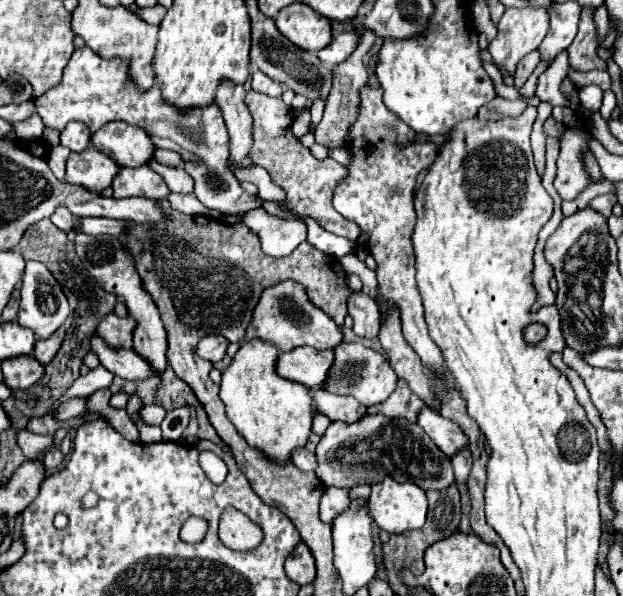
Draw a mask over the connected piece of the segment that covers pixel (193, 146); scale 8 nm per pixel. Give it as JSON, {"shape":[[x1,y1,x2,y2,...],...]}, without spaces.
{"shape":[[86,46,74,50,58,86,38,96,34,104,48,128,62,130,68,122,76,120,84,122,90,132,96,132,106,122,124,120,128,124,150,130,160,138,174,140,184,150,196,156,196,162,184,162,182,168,194,178,194,194,206,208,218,210,220,214,228,216,262,206,262,200,258,196,242,190,238,178,228,168,226,124,222,120,222,114,218,112,218,106,214,104,214,108,206,108,206,112,198,112,198,116,174,116,174,112,170,112,170,108,166,108,162,100,158,100,156,84,148,92,138,92,134,84,130,84,130,78,126,76,126,64,122,64,122,60,102,60]]}

